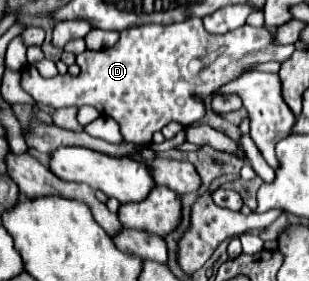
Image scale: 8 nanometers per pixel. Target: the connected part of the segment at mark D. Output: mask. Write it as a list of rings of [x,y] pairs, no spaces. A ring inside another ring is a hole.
[[[190,17],[174,25],[138,25],[138,27],[124,29],[120,33],[120,41],[114,47],[104,49],[104,51],[84,51],[76,55],[76,63],[80,65],[80,73],[76,77],[66,73],[66,75],[56,75],[52,79],[46,79],[38,73],[34,65],[28,65],[22,69],[20,85],[36,103],[42,103],[54,109],[92,105],[102,115],[112,117],[120,125],[120,133],[126,141],[150,143],[152,135],[160,131],[164,125],[168,125],[170,121],[190,125],[202,119],[206,115],[206,97],[210,97],[218,87],[242,75],[244,69],[252,63],[276,61],[278,55],[282,55],[284,51],[286,51],[284,59],[288,59],[292,53],[290,47],[292,45],[280,51],[276,45],[272,45],[268,29],[264,27],[254,29],[250,25],[242,25],[230,33],[212,35],[202,27],[202,19]]]

